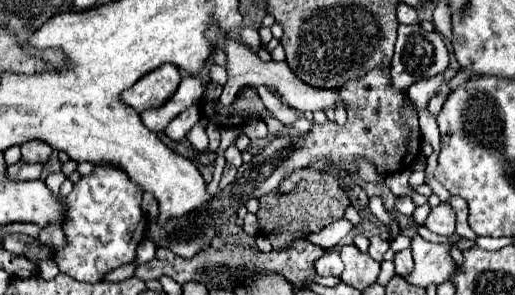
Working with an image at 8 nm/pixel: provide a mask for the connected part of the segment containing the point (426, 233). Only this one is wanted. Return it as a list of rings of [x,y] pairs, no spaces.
[[[424,225],[419,227],[418,234],[422,236],[422,238],[424,238],[425,240],[428,240],[430,242],[435,242],[435,243],[452,242],[452,244],[454,244],[457,241],[456,234],[454,234],[454,236],[448,236],[448,237],[440,236],[431,232]]]

